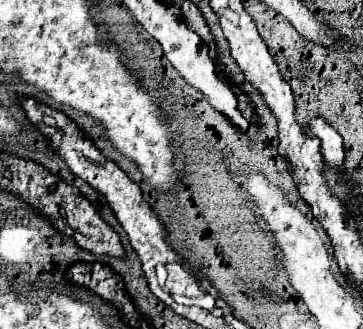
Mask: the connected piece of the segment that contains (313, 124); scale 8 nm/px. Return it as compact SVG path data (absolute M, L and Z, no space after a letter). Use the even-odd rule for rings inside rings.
M323 118L311 120L309 126L305 126L305 132L311 136L317 136L321 140L321 154L325 158L325 164L341 168L341 164L343 164L343 138Z

